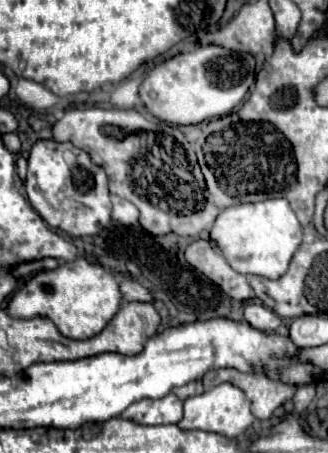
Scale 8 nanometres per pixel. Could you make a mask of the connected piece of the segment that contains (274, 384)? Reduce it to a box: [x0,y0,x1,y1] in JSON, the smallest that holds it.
[203,368,297,420]

